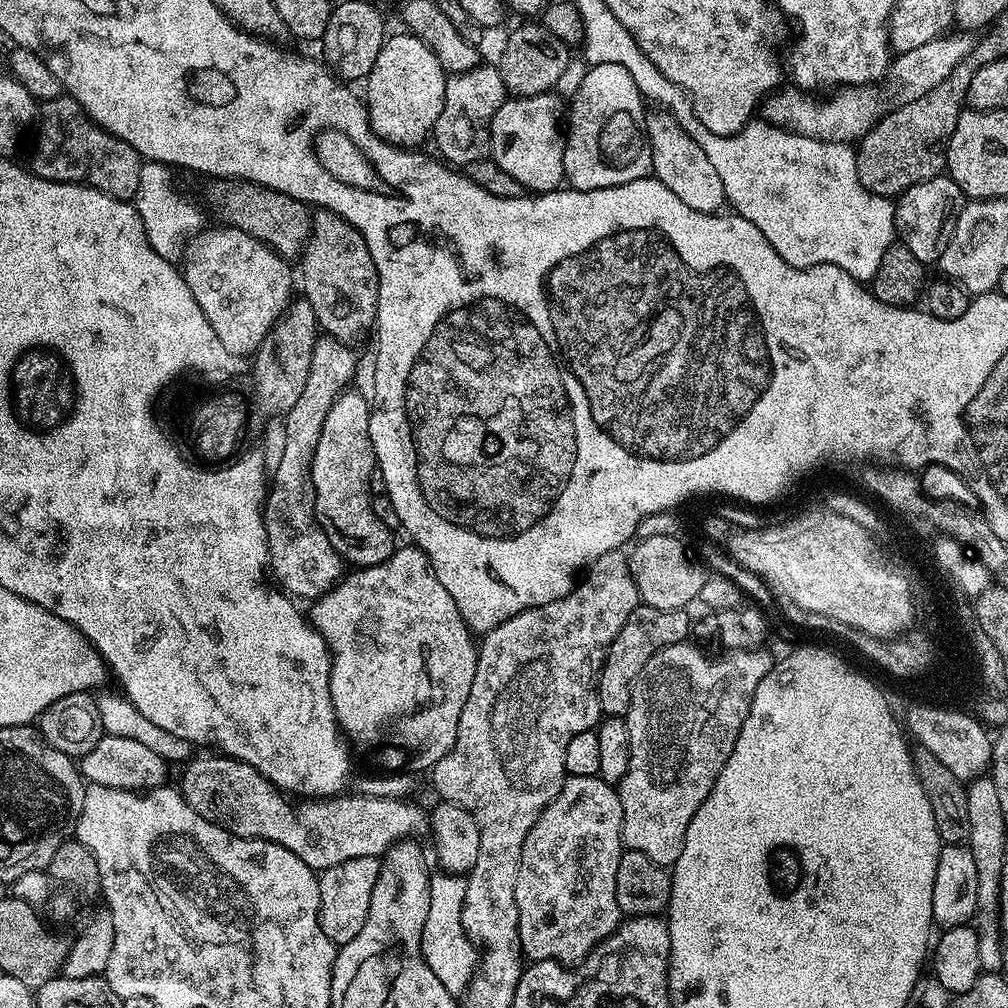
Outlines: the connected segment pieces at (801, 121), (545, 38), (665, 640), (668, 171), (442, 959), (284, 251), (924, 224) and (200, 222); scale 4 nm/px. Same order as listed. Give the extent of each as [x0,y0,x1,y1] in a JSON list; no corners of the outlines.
[[763,84,884,141],[498,22,570,96],[596,604,689,717],[646,110,726,213],[422,871,478,997],[208,179,312,262],[895,174,965,266],[134,160,205,261]]

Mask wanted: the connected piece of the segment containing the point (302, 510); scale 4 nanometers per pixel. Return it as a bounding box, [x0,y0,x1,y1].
[262,339,356,601]

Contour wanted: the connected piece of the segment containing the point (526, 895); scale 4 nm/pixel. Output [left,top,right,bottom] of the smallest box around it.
[514,776,623,966]

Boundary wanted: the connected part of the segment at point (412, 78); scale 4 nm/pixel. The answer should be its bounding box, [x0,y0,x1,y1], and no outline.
[366,34,446,149]

